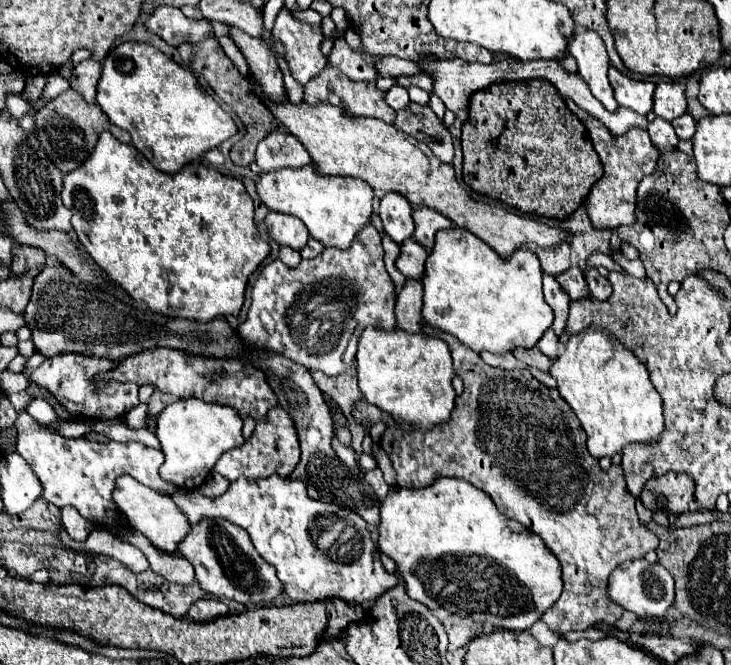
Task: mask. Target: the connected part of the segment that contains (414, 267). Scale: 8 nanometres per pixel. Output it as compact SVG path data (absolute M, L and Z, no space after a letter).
M407 239L401 245L401 251L399 251L395 265L405 275L405 279L421 279L425 259L427 259L427 251L417 241Z

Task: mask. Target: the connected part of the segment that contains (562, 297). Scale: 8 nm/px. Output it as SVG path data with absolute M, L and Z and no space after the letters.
M543 275L543 291L545 291L545 301L553 307L555 313L555 321L553 321L553 329L557 335L563 333L565 323L567 323L567 311L569 311L569 297L567 293L559 287L559 283L555 281L555 277L551 275Z

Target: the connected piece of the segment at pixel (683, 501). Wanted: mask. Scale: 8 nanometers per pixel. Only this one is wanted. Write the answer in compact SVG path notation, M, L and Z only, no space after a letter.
M669 473L649 479L639 499L653 513L661 511L665 515L681 515L689 511L693 501L693 479L685 473Z

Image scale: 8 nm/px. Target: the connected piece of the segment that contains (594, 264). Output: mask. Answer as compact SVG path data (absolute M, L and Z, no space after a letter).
M595 251L587 260L586 270L596 269L601 266L607 268L609 271L623 271L623 269L612 258L610 258L610 256Z

